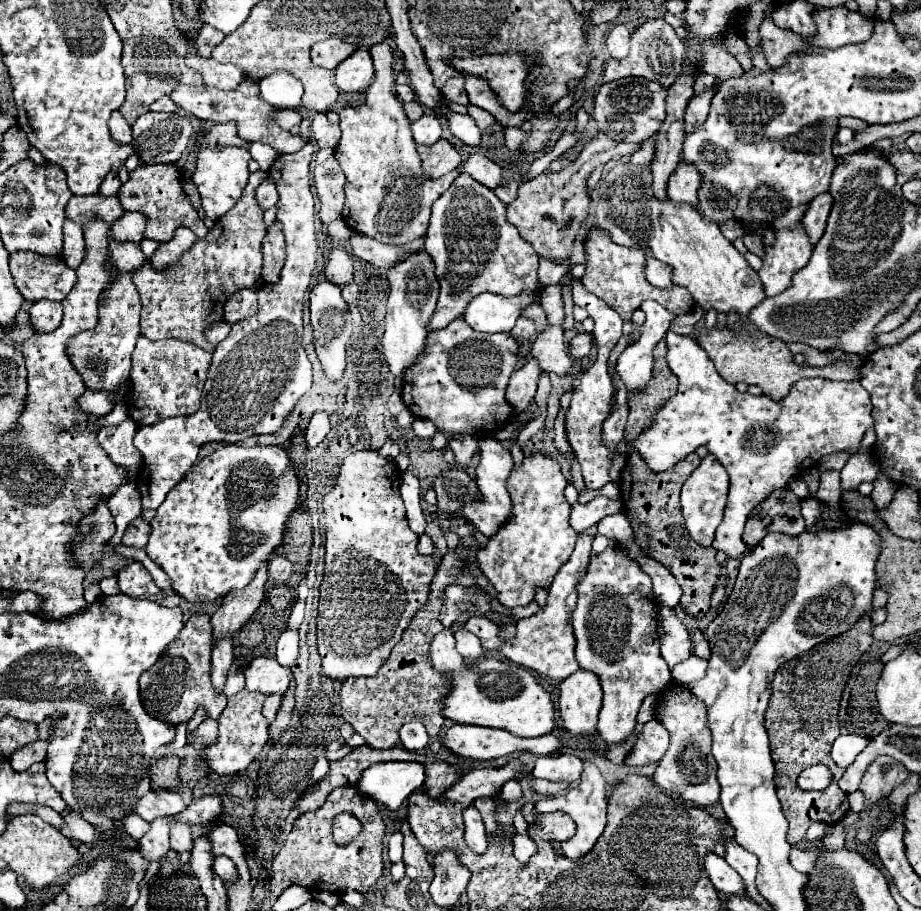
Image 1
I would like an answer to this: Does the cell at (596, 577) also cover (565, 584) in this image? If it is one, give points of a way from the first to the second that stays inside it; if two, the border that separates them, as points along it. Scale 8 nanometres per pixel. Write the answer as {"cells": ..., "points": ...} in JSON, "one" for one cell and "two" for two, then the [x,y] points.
{"cells":"two","points":[[574,638],[572,613],[577,605],[577,584],[586,574],[586,569],[589,566],[592,555]]}

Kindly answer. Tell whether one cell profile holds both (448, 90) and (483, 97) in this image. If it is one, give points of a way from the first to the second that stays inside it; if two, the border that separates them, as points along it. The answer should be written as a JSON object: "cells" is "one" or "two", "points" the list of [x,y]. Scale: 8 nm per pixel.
{"cells":"two","points":[[461,77],[465,81],[465,90],[467,91],[470,103]]}

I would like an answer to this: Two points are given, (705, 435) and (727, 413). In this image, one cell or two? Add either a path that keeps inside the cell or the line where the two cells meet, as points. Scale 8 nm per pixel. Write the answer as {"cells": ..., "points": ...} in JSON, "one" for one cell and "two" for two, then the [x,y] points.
{"cells":"one","points":[[718,425]]}

